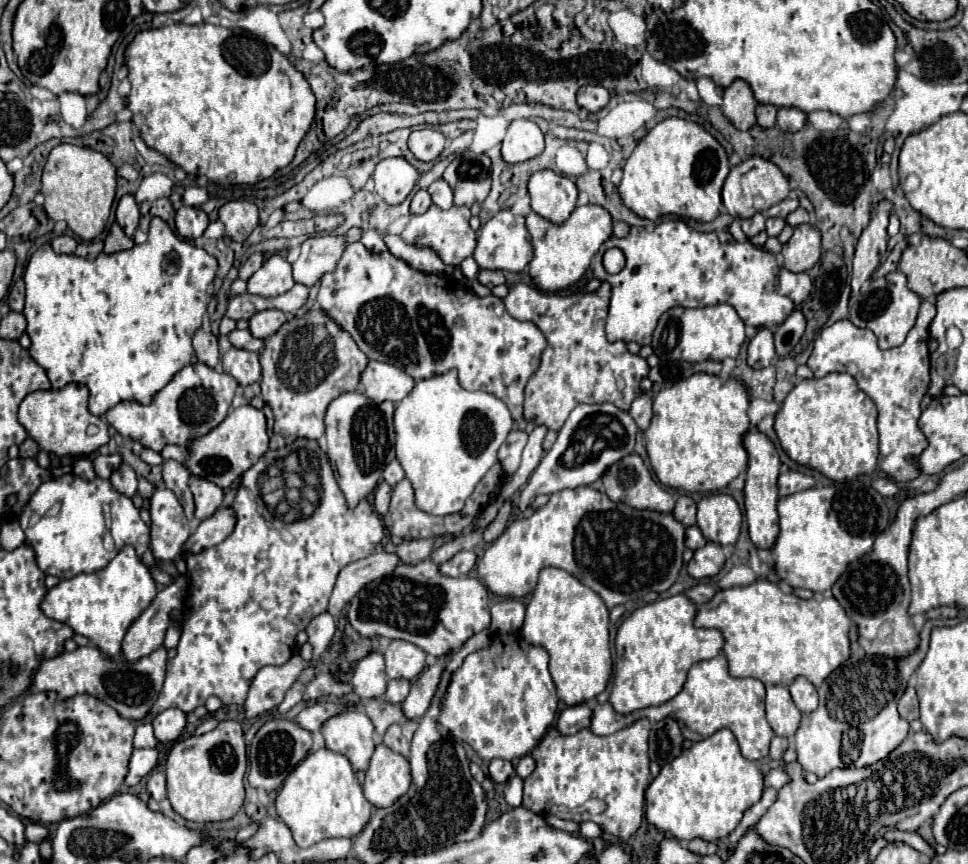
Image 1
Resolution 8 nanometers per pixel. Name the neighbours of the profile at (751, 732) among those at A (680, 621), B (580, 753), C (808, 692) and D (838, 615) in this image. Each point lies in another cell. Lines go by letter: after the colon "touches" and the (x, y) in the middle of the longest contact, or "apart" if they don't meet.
A: touches (683, 683)
B: touches (646, 718)
C: apart
D: touches (738, 676)

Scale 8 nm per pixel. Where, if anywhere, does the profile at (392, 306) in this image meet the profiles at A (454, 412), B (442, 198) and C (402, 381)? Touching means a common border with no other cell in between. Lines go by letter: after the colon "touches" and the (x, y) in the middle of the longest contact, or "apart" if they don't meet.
A: touches (466, 388)
B: apart
C: touches (395, 366)

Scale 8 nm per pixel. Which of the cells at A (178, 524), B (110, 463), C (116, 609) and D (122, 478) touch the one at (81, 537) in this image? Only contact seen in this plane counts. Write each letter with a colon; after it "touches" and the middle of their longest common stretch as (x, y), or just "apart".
A: touches (150, 536)
B: touches (102, 478)
C: touches (106, 564)
D: touches (119, 492)

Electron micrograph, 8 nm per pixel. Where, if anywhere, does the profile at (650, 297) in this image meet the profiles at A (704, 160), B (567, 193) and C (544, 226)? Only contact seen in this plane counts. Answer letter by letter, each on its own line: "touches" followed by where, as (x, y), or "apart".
A: touches (674, 217)
B: apart
C: touches (596, 252)

